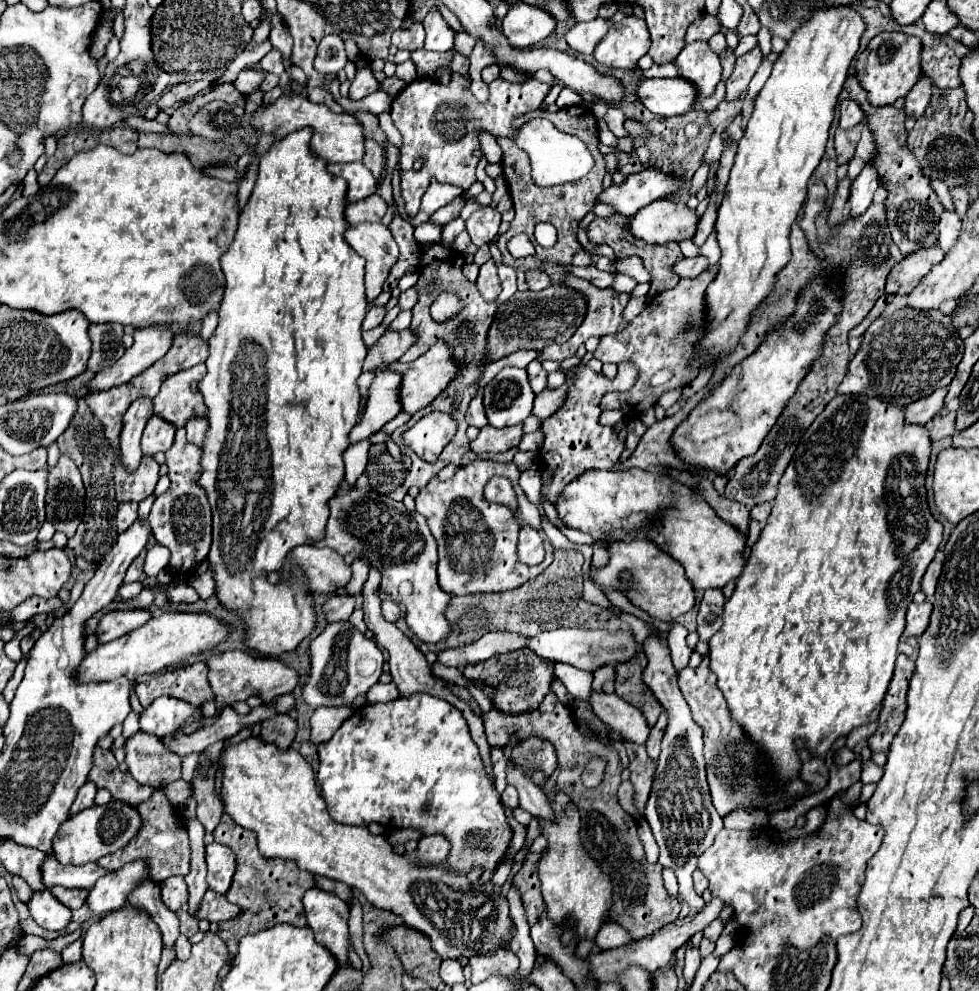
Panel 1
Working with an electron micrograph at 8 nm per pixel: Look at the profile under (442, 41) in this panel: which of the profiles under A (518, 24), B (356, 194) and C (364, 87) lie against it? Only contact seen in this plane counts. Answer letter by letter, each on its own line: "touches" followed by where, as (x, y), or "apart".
A: apart
B: apart
C: apart

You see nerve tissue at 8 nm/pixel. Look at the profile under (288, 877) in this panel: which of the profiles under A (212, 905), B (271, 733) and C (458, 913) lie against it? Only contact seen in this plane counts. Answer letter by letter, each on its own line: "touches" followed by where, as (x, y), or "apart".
A: touches (233, 904)
B: apart
C: touches (259, 849)

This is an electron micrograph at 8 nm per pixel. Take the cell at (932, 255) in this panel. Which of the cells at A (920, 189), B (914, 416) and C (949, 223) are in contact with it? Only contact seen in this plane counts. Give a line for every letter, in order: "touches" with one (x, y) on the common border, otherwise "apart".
A: touches (919, 249)
B: apart
C: touches (941, 249)

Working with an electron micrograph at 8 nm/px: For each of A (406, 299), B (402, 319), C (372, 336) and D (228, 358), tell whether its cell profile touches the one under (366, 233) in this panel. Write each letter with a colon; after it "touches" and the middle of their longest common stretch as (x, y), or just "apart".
A: apart
B: apart
C: apart
D: touches (361, 256)

